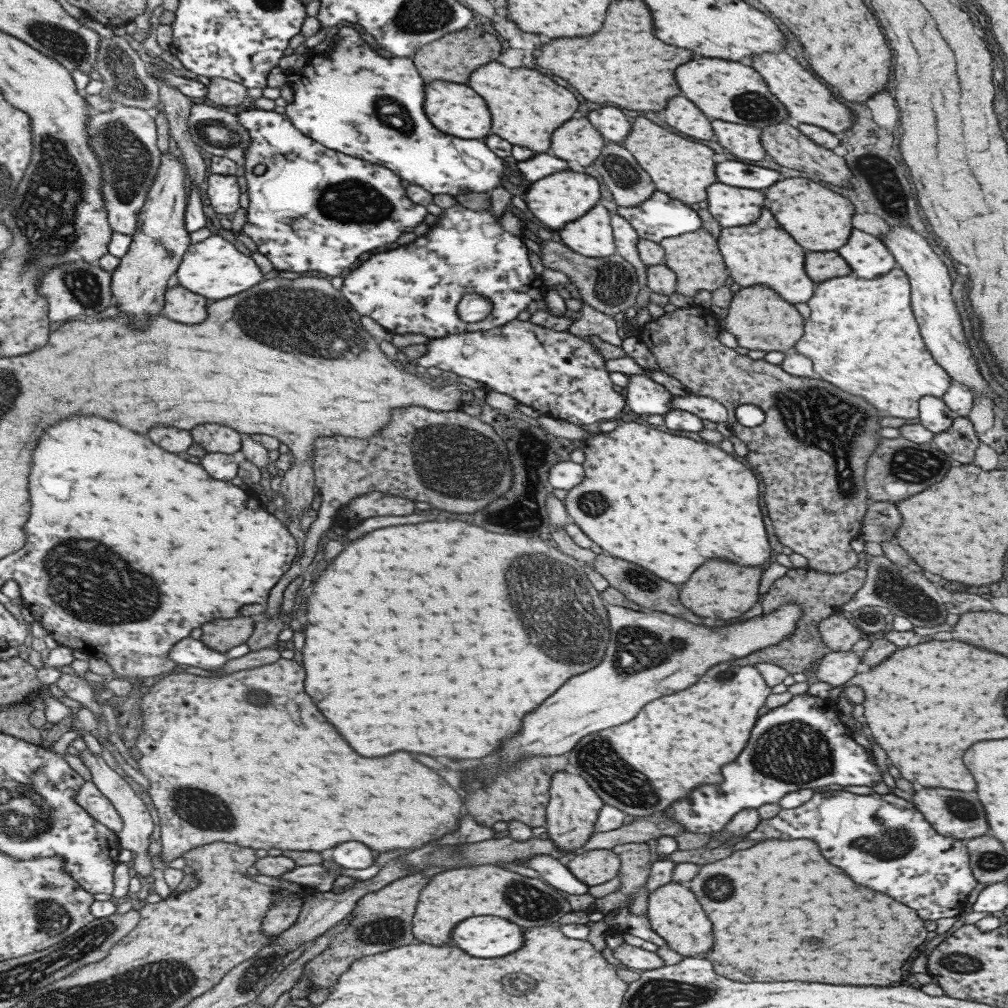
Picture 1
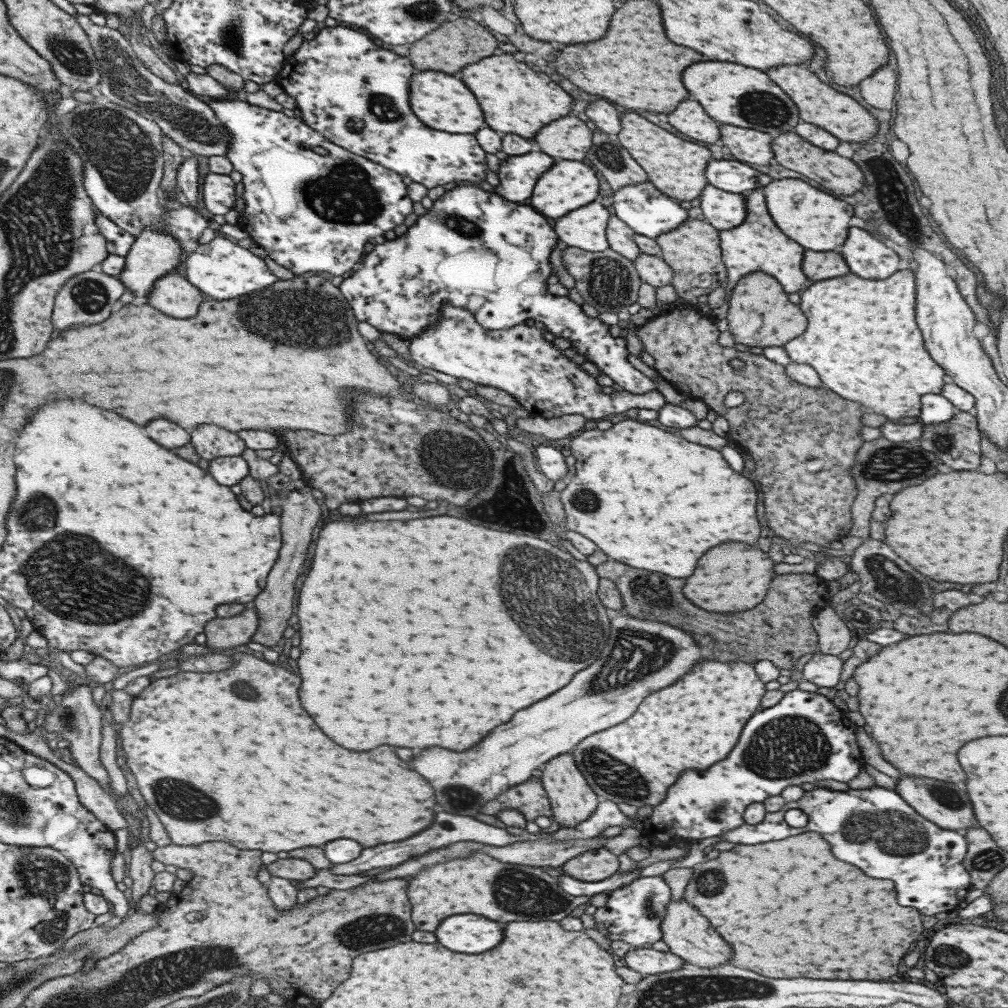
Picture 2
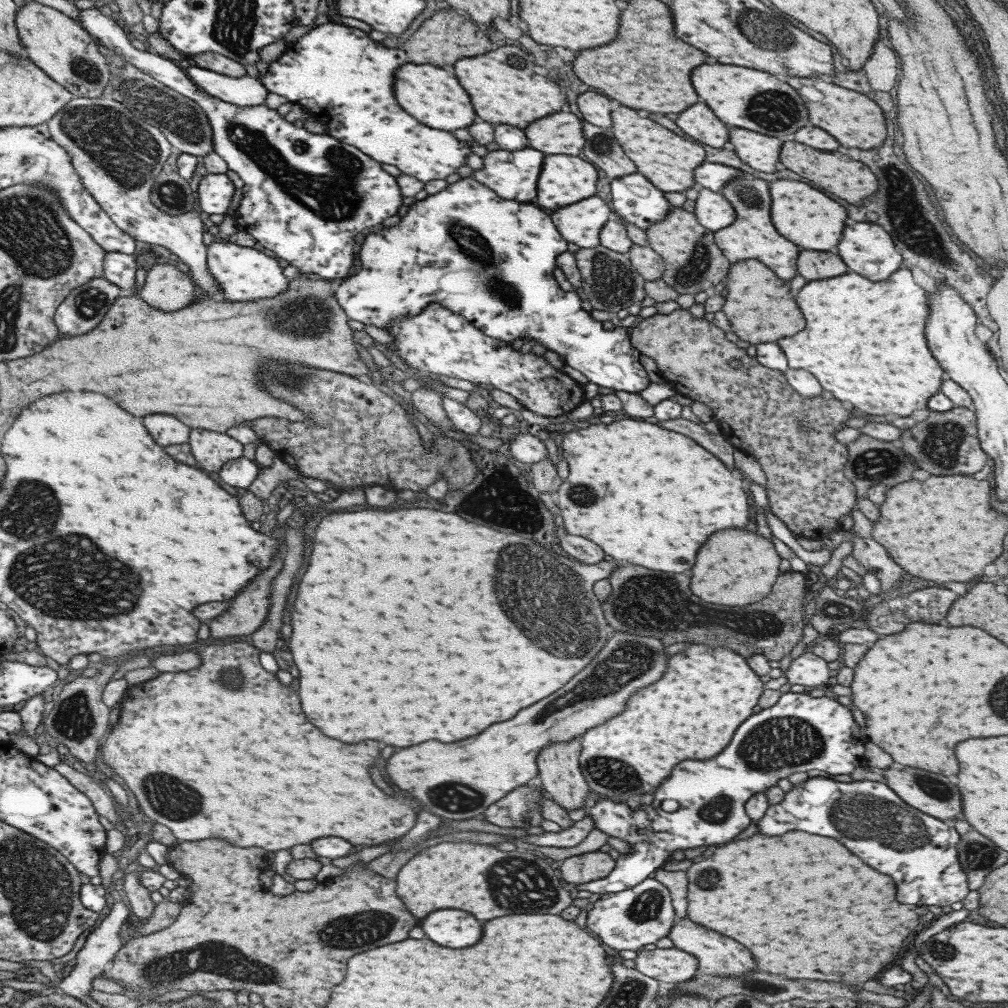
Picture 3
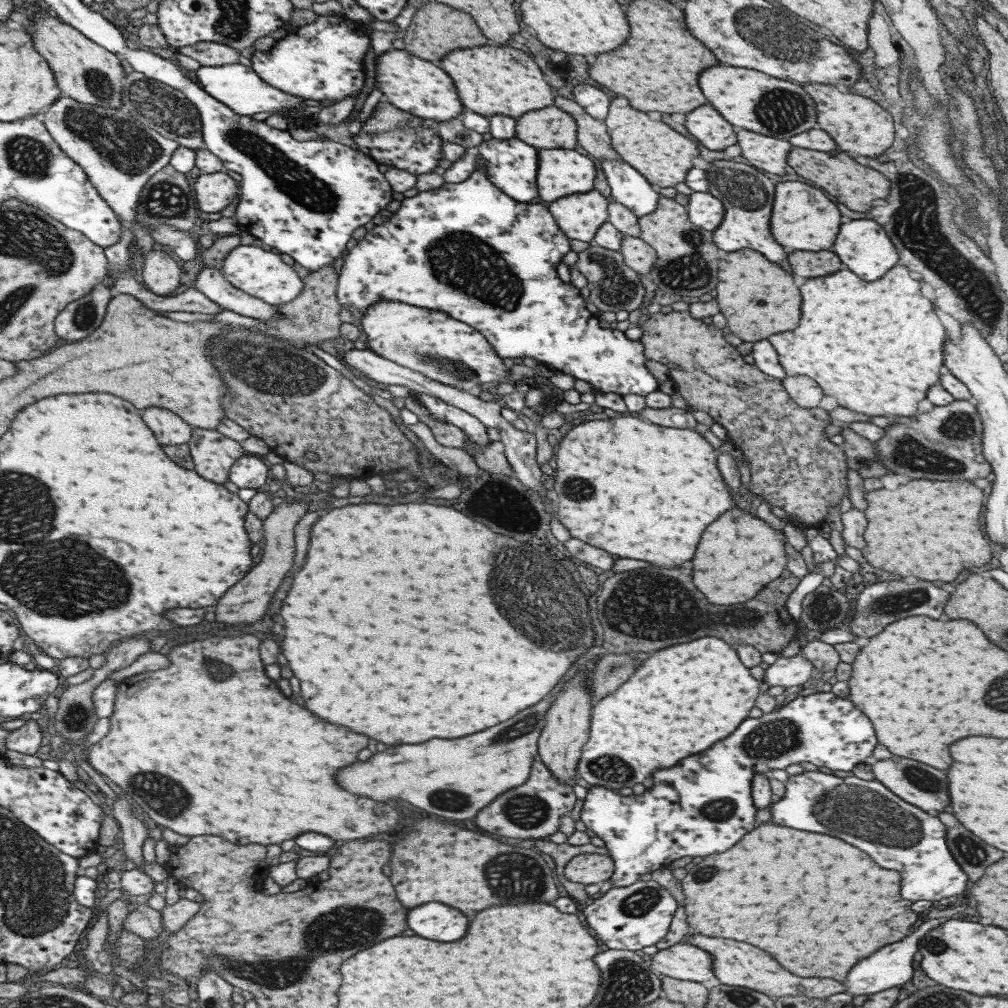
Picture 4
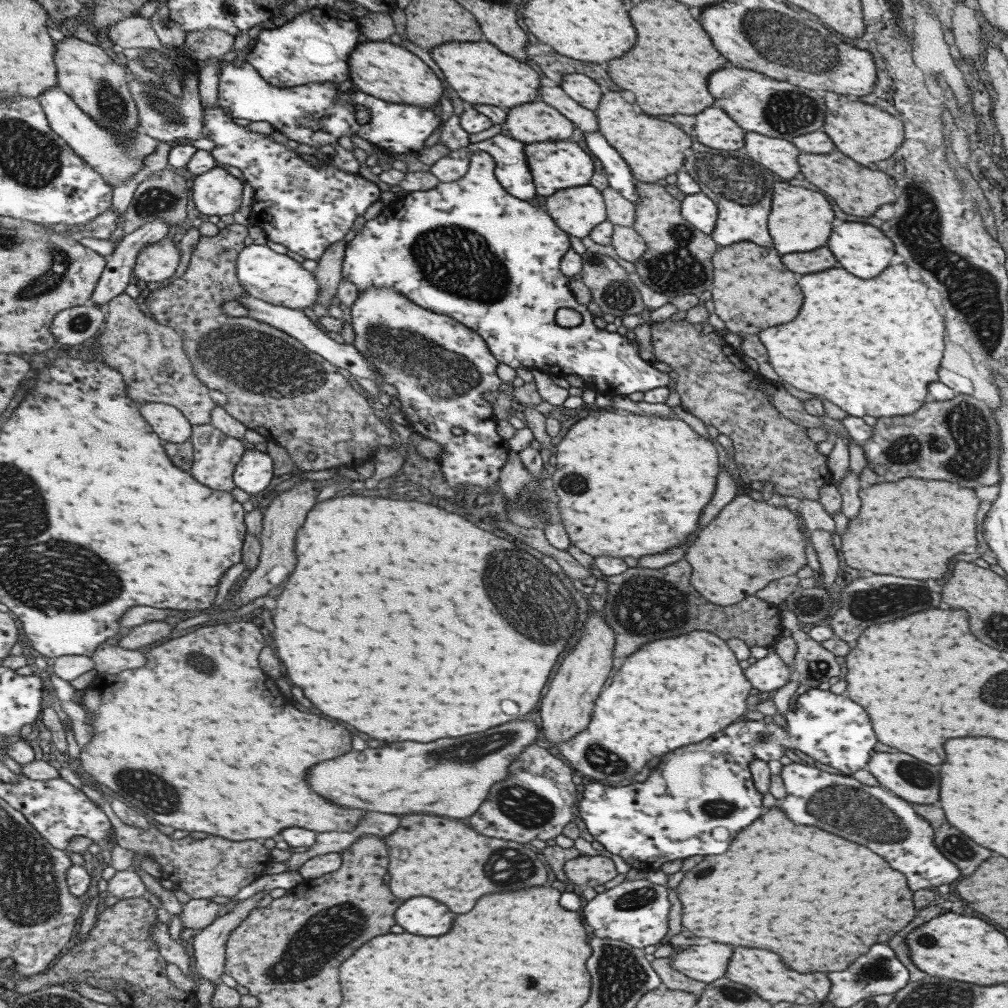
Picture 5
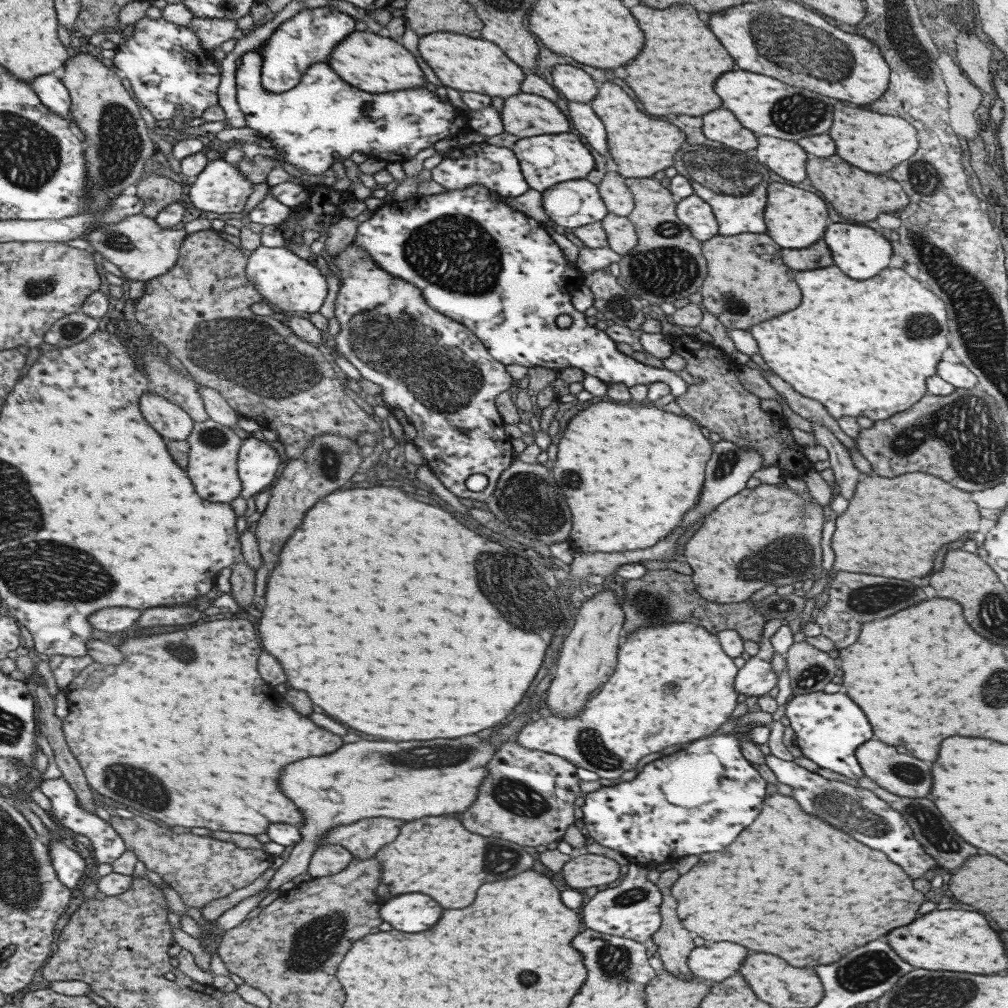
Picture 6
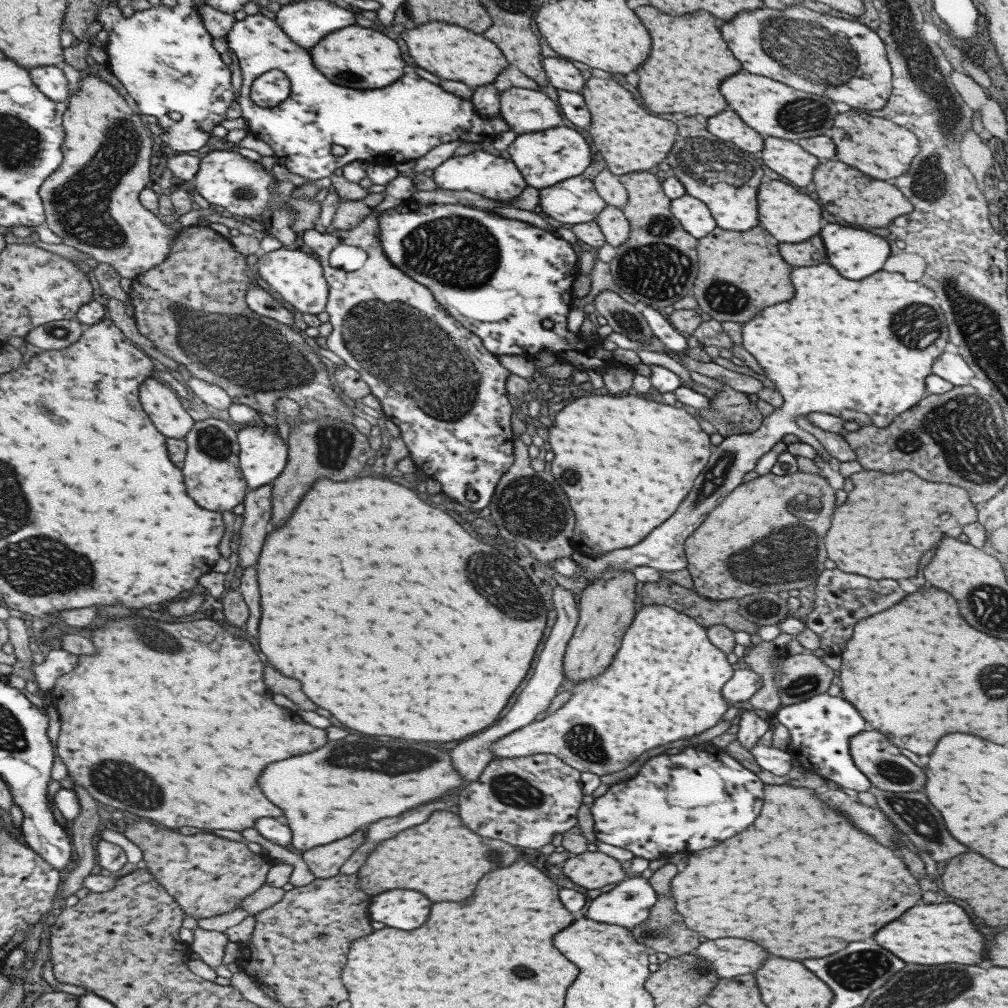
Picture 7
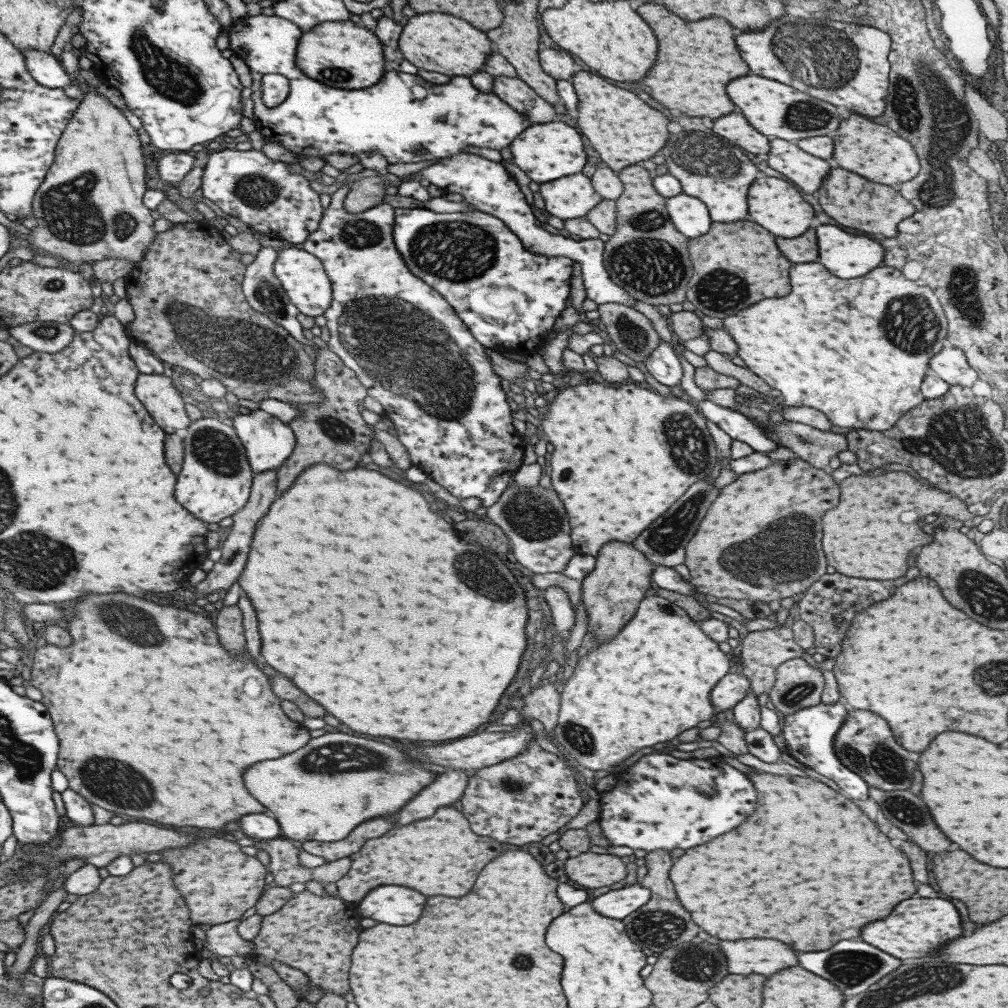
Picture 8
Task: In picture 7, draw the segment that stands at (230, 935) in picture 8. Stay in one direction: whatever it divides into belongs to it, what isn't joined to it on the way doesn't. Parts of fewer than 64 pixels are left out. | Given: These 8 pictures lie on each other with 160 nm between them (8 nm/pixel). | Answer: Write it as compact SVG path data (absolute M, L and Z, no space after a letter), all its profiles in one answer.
M195 928L191 930L193 941L190 943L190 950L197 954L199 958L212 969L221 964L223 958L223 948L228 939L224 932L215 932L213 930L202 930Z

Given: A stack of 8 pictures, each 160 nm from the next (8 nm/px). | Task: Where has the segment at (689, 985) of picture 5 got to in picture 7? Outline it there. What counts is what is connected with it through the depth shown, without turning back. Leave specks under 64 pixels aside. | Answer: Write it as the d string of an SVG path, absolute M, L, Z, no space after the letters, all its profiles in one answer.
M665 864L661 868L657 868L653 872L653 876L648 878L648 883L652 886L652 889L657 895L656 903L649 908L647 918L639 926L635 926L629 933L629 936L637 943L643 946L649 946L656 952L664 952L669 957L676 957L685 953L689 953L699 944L699 934L697 932L691 932L683 926L683 920L681 916L677 914L675 910L675 904L673 904L673 898L671 898L671 892L669 892L669 880L675 876L677 869L673 864Z

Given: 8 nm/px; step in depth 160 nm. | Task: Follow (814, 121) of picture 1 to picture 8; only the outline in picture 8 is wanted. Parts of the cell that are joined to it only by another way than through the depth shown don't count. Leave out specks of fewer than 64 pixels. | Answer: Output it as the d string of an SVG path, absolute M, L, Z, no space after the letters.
M851 114L847 120L839 122L839 128L833 136L833 160L839 168L885 186L911 180L920 169L909 141L899 138L890 128L885 128L884 124L873 124L857 114Z

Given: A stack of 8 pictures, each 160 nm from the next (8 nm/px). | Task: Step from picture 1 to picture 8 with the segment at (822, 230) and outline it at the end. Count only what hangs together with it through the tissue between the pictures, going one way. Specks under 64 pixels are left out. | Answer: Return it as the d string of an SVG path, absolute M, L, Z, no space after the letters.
M757 176L753 179L749 192L747 192L747 216L745 220L751 220L759 226L763 226L767 232L781 236L781 238L795 238L801 232L809 228L809 220L813 216L813 210L807 202L801 200L799 192L791 186L791 182L782 177Z

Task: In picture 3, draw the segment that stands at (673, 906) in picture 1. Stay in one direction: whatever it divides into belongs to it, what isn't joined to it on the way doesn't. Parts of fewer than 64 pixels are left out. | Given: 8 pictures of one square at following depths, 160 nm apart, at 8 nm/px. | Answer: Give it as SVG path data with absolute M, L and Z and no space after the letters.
M687 917L675 918L666 938L672 942L673 948L689 953L697 959L699 973L712 974L713 976L743 976L745 972L755 970L753 958L747 948L741 948L741 944L737 944L731 938L725 938L717 932L701 928L700 924L695 924Z

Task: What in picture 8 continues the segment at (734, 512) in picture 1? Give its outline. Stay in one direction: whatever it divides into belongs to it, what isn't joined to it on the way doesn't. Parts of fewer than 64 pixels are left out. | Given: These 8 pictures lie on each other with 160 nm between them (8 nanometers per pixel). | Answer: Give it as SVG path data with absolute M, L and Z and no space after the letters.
M579 384L561 390L547 403L540 428L551 442L551 488L569 516L570 543L577 554L596 555L609 540L631 542L659 518L693 482L705 478L719 456L704 417L690 399L666 397L638 384Z

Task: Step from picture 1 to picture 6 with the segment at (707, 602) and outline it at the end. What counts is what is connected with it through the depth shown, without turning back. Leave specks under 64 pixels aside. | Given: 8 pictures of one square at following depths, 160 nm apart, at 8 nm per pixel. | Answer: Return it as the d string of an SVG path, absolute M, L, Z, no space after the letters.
M784 482L761 483L755 488L743 488L724 500L703 520L683 548L683 556L692 570L695 593L712 603L743 602L763 586L783 586L793 582L815 580L824 571L821 568L820 532L823 528L823 507L814 499L801 498Z

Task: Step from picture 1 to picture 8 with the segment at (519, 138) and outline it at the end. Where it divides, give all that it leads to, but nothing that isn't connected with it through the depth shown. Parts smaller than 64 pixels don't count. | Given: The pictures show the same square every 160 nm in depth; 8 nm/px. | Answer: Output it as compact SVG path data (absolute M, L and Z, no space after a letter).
M440 12L415 13L402 26L399 35L399 50L405 60L415 68L439 72L445 76L470 77L483 69L485 59L494 50L492 42L484 32L473 28L463 19Z

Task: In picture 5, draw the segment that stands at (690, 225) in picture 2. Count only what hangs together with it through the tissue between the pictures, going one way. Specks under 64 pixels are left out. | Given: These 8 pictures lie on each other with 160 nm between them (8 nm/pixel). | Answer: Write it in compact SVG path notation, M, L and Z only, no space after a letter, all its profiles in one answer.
M636 181L636 205L632 229L644 240L646 249L633 263L641 282L663 296L699 296L705 290L712 290L711 255L717 249L710 235L703 234L680 215L680 201L657 183Z

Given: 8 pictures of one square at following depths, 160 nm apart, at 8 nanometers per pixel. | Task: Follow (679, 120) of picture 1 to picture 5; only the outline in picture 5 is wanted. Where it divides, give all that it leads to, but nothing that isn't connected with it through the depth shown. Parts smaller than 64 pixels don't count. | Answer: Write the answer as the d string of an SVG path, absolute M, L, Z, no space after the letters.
M705 108L699 112L693 126L693 140L713 150L735 153L744 145L743 131L719 108Z

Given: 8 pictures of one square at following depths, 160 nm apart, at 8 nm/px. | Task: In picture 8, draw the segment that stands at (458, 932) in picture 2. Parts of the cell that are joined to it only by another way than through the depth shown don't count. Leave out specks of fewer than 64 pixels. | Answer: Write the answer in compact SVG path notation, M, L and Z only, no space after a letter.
M381 886L369 890L367 896L356 903L356 908L363 918L393 926L407 926L419 918L423 904L425 896L411 888Z

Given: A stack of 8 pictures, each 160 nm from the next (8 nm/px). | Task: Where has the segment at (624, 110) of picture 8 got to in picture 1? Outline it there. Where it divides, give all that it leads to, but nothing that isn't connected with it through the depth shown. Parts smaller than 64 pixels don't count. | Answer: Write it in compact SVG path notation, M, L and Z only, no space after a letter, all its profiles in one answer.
M637 116L633 120L631 130L621 144L631 152L637 164L650 176L654 190L664 192L683 204L690 205L705 200L706 188L716 181L711 148L703 144L687 142L659 128L657 124L649 122L643 116Z

